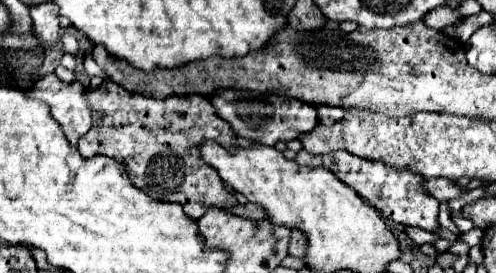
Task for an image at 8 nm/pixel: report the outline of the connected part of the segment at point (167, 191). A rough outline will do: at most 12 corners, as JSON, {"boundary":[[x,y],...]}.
{"boundary":[[107,92],[78,140],[198,220],[234,194],[202,160],[236,138],[208,98]]}

